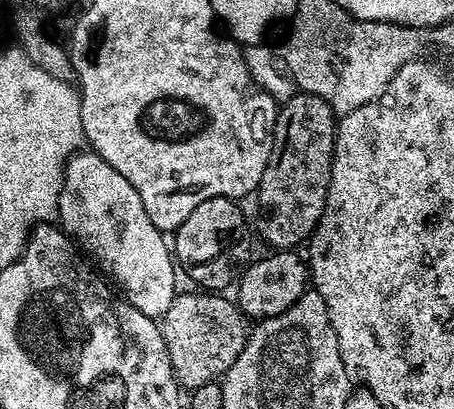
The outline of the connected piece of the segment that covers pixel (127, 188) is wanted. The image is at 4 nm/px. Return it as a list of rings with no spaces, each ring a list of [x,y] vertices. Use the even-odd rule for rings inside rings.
[[[78,151],[66,161],[56,220],[60,228],[108,274],[125,300],[143,311],[143,315],[160,319],[167,307],[171,307],[178,293],[170,242],[166,238],[164,241],[162,230],[151,223],[143,208],[143,199],[139,199],[139,191],[135,191],[135,187],[131,187],[131,183],[127,183],[127,179],[123,179],[123,175],[98,153]]]

